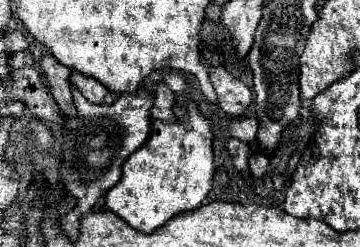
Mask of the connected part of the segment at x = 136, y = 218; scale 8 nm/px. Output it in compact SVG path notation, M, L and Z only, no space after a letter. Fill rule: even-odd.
M187 103L185 107L175 105L175 111L185 111L183 115L177 115L177 123L163 123L163 121L153 121L151 127L151 137L147 143L137 149L125 163L123 163L123 177L121 181L107 193L105 197L105 209L119 215L123 221L127 221L131 227L139 231L155 231L161 225L165 225L169 219L173 219L179 213L197 209L201 201L207 197L215 173L213 165L213 133L211 133L211 121L205 119L197 105Z

